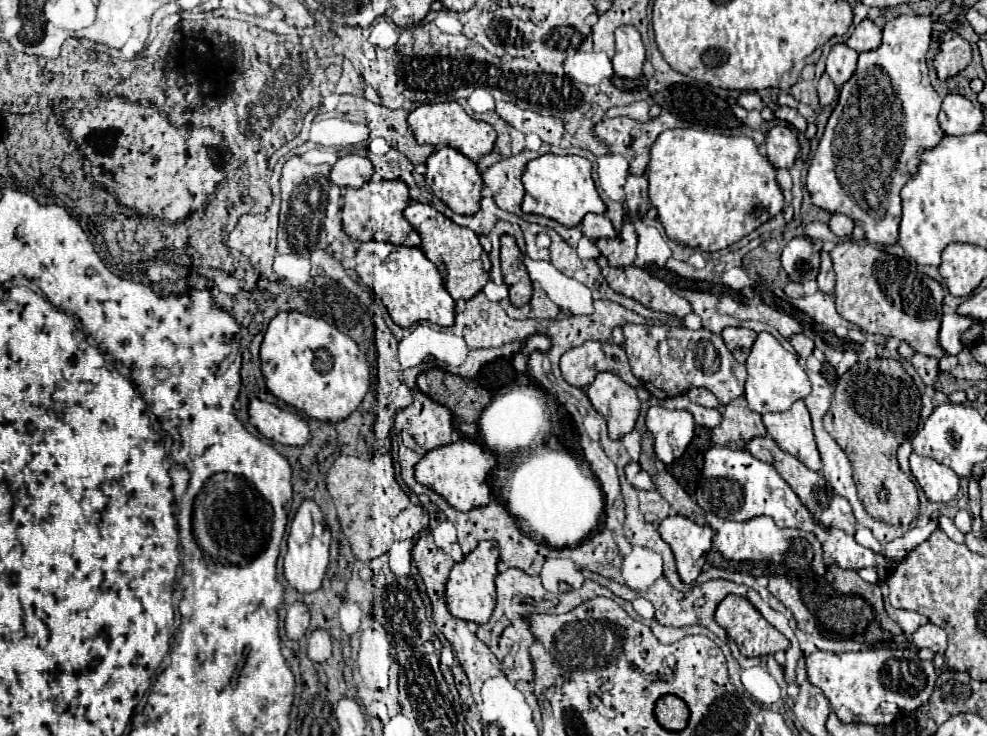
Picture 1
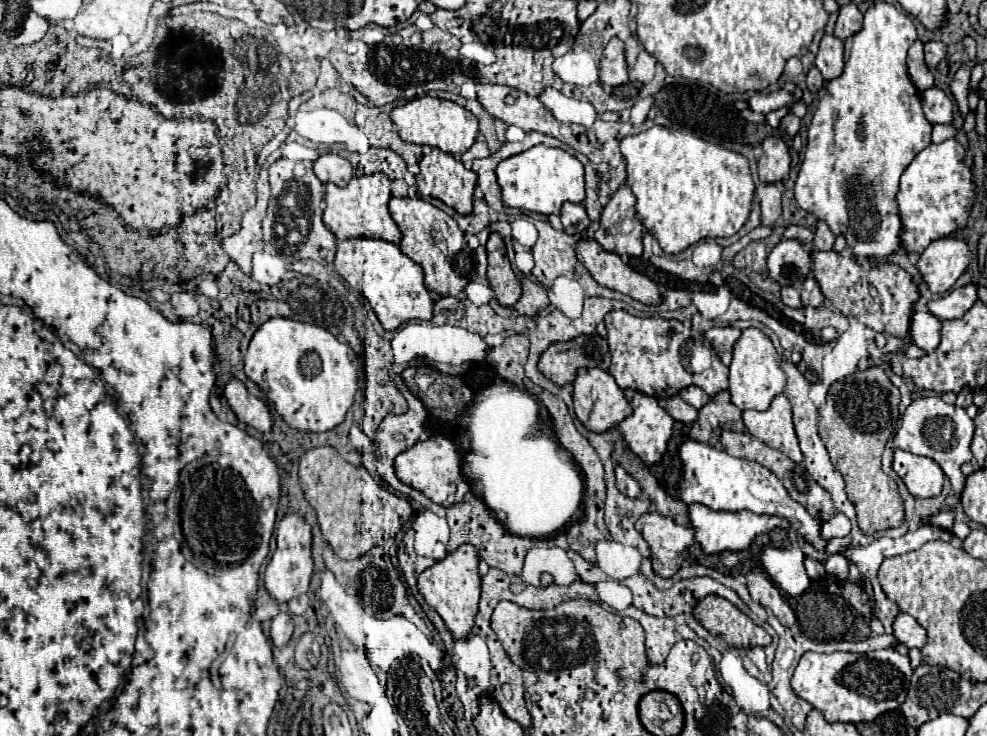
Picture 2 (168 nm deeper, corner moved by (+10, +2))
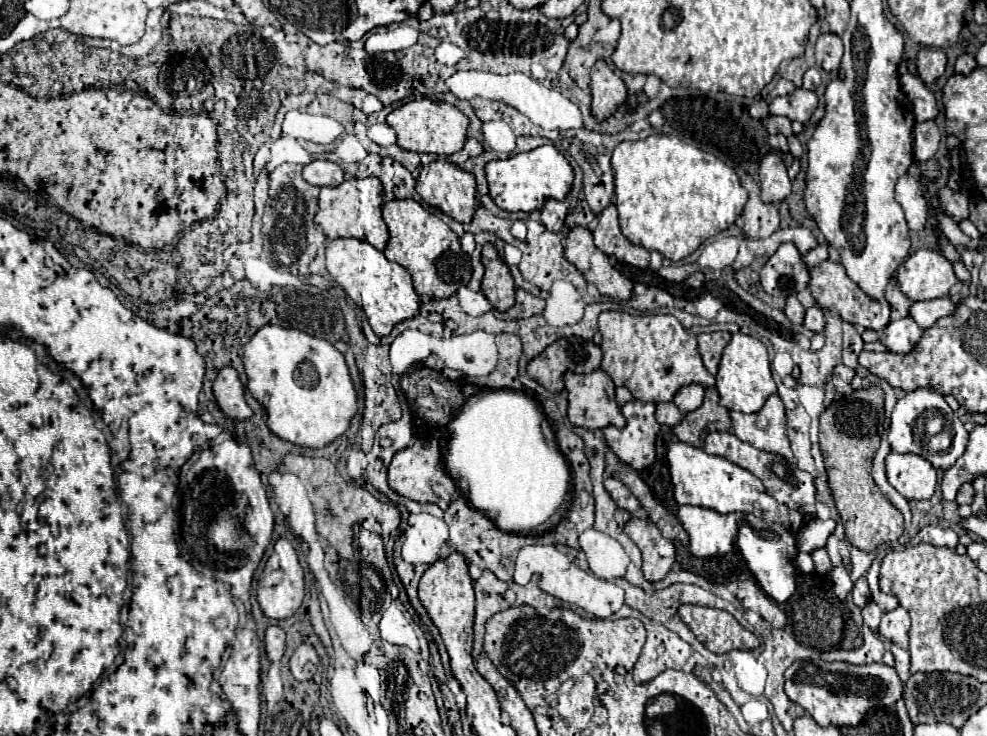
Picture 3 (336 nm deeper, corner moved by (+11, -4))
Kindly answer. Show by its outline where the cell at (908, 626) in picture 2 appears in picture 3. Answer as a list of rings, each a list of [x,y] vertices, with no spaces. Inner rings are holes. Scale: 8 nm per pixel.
[[[897,607],[897,609],[893,609],[893,611],[889,611],[889,613],[883,615],[881,625],[879,625],[879,631],[889,641],[893,641],[899,647],[907,649],[907,645],[909,645],[909,635],[907,635],[909,633],[909,627],[911,627],[909,613],[903,607]]]

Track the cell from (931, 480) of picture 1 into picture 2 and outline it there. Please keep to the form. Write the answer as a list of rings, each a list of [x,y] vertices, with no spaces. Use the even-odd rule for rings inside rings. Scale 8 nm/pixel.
[[[896,449],[892,469],[914,497],[938,497],[942,491],[944,473],[930,457]]]

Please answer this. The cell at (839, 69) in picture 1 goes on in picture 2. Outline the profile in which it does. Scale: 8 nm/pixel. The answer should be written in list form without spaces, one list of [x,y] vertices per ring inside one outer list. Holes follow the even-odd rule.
[[[824,35],[814,65],[826,81],[832,81],[844,71],[844,43],[834,35]]]

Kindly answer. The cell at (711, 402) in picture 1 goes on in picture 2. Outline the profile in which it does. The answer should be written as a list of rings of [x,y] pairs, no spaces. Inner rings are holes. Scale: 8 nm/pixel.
[[[694,385],[682,389],[682,391],[680,391],[680,397],[682,397],[686,403],[690,403],[692,407],[696,407],[696,409],[704,407],[704,405],[710,401],[710,397],[708,397],[700,387],[694,387]]]

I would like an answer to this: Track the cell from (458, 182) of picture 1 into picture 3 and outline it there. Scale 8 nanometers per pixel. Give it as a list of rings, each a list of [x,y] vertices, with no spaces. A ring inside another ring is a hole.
[[[439,159],[435,163],[429,163],[423,167],[419,179],[417,179],[417,193],[421,195],[421,199],[431,205],[441,209],[445,215],[457,219],[459,223],[469,223],[473,219],[475,213],[475,177],[463,169],[459,169],[457,165]]]

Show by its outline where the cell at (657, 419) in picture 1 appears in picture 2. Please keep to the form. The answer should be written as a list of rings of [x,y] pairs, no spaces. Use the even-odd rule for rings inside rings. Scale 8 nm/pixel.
[[[636,393],[630,401],[634,413],[624,419],[618,429],[626,437],[630,449],[646,463],[652,465],[662,459],[666,445],[672,437],[674,419],[658,405],[654,397]]]

